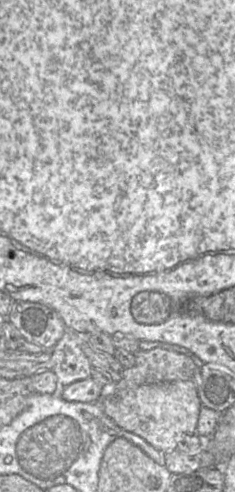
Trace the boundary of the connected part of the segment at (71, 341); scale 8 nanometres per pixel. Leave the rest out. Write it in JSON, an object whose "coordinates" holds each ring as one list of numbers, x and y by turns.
{"coordinates":[[67,329,62,338,52,347,54,365,52,371,57,376,57,383,69,385,90,378,93,367,82,349,87,336,89,335,81,335]]}

